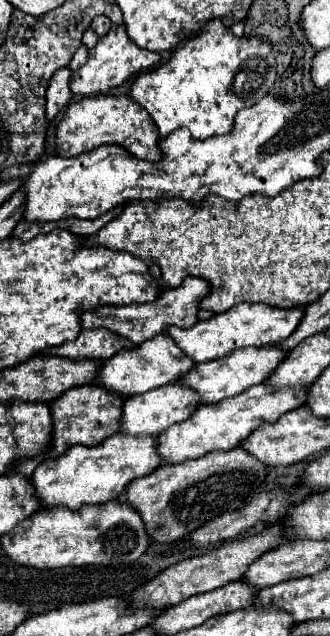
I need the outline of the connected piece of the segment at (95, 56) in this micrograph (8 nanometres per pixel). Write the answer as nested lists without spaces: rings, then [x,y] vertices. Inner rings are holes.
[[[113,25],[109,29],[109,33],[103,35],[97,41],[97,45],[89,51],[87,63],[79,71],[75,71],[71,75],[69,89],[71,89],[73,95],[83,95],[83,97],[105,93],[105,91],[109,91],[113,87],[123,85],[131,75],[135,75],[135,73],[139,73],[143,69],[155,67],[159,61],[161,61],[161,55],[157,55],[153,51],[145,51],[145,49],[137,47],[133,41],[129,41],[123,25]]]

